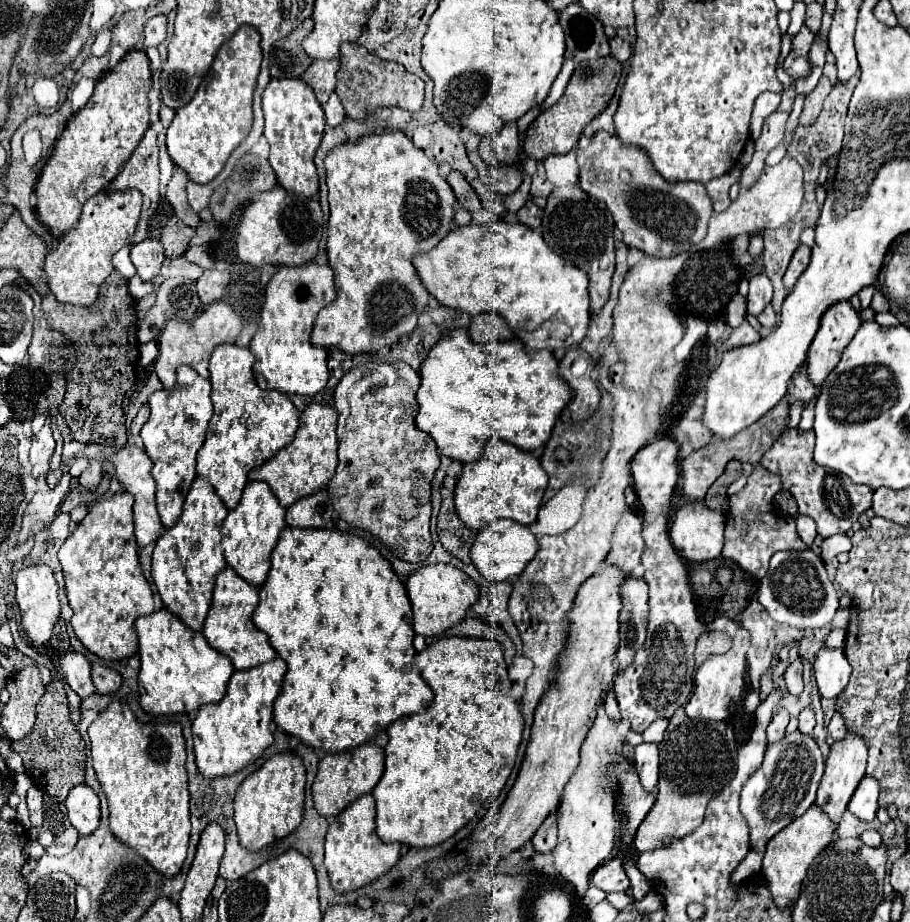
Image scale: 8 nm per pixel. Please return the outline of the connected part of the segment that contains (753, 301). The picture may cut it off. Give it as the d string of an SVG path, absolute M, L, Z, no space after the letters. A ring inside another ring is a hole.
M766 273L754 275L750 279L750 291L748 291L748 313L760 315L760 311L772 301L772 283Z

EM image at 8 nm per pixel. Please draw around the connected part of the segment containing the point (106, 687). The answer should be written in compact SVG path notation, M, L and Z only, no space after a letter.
M92 663L90 671L92 671L92 683L98 693L114 693L120 689L122 675L118 671L98 665L98 663Z

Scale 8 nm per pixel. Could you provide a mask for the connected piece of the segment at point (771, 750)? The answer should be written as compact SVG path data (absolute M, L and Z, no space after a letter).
M800 731L786 735L782 743L768 745L764 763L746 781L740 795L740 811L750 827L750 849L764 855L766 843L788 823L800 817L816 799L818 783L824 775L824 757L818 743Z

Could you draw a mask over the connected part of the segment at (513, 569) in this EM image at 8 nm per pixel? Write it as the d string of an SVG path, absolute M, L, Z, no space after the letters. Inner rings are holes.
M496 519L492 525L478 531L474 545L470 549L470 559L472 559L474 567L486 579L504 581L504 579L520 575L524 571L526 563L530 559L534 559L536 551L538 551L538 541L536 541L536 535L530 531L530 527L520 525L512 519Z

